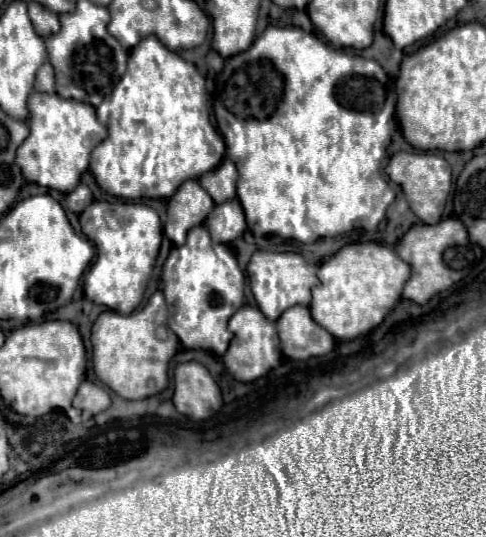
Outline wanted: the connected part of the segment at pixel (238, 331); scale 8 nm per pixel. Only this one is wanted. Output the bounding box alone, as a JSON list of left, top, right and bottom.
[223,307,281,381]

